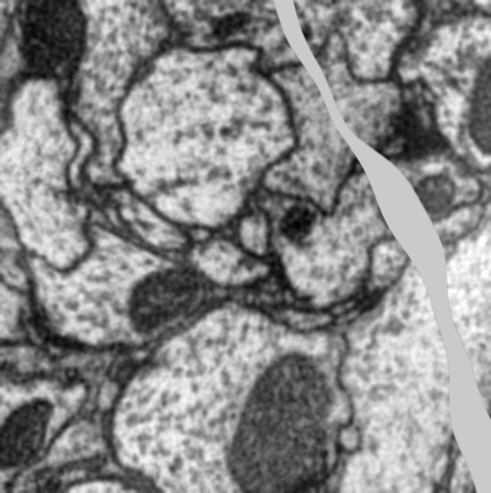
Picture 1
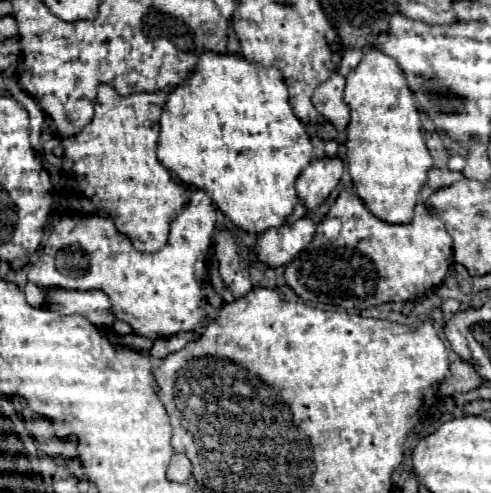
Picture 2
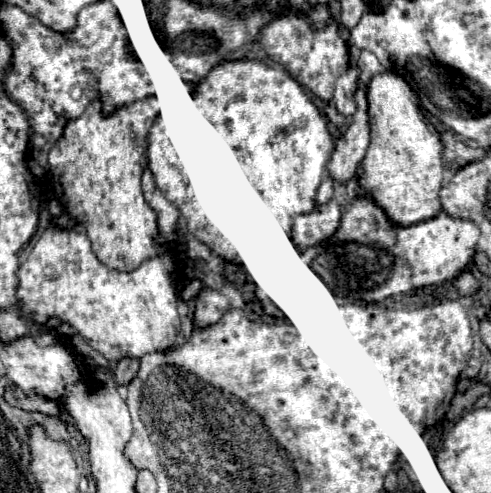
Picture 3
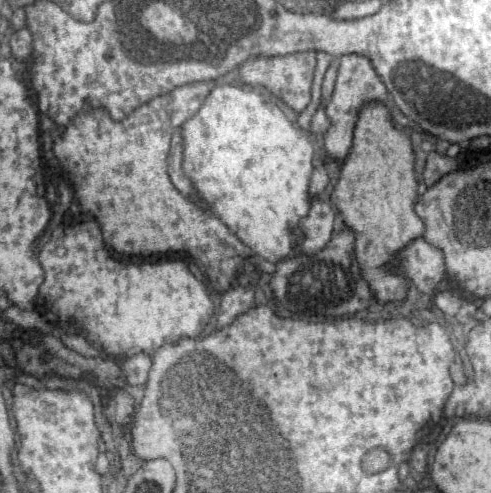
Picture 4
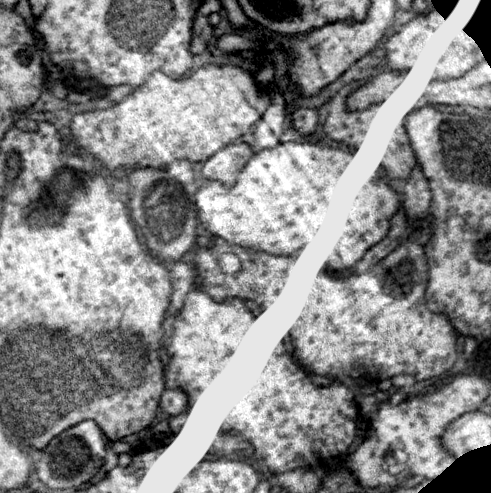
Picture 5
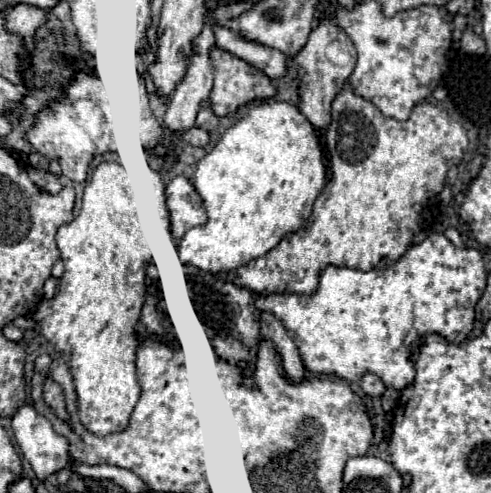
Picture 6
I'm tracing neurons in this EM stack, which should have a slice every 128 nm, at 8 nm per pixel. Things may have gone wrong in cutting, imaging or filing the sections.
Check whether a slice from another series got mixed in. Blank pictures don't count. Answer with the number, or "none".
none

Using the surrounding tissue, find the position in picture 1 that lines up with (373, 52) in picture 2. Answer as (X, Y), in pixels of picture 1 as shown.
(36, 115)

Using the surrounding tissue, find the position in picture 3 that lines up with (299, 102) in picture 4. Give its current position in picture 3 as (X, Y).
(321, 88)

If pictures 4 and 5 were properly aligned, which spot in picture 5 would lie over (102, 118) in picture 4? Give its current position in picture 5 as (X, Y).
(437, 310)

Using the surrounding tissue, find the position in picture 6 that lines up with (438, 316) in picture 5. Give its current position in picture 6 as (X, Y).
(410, 117)

